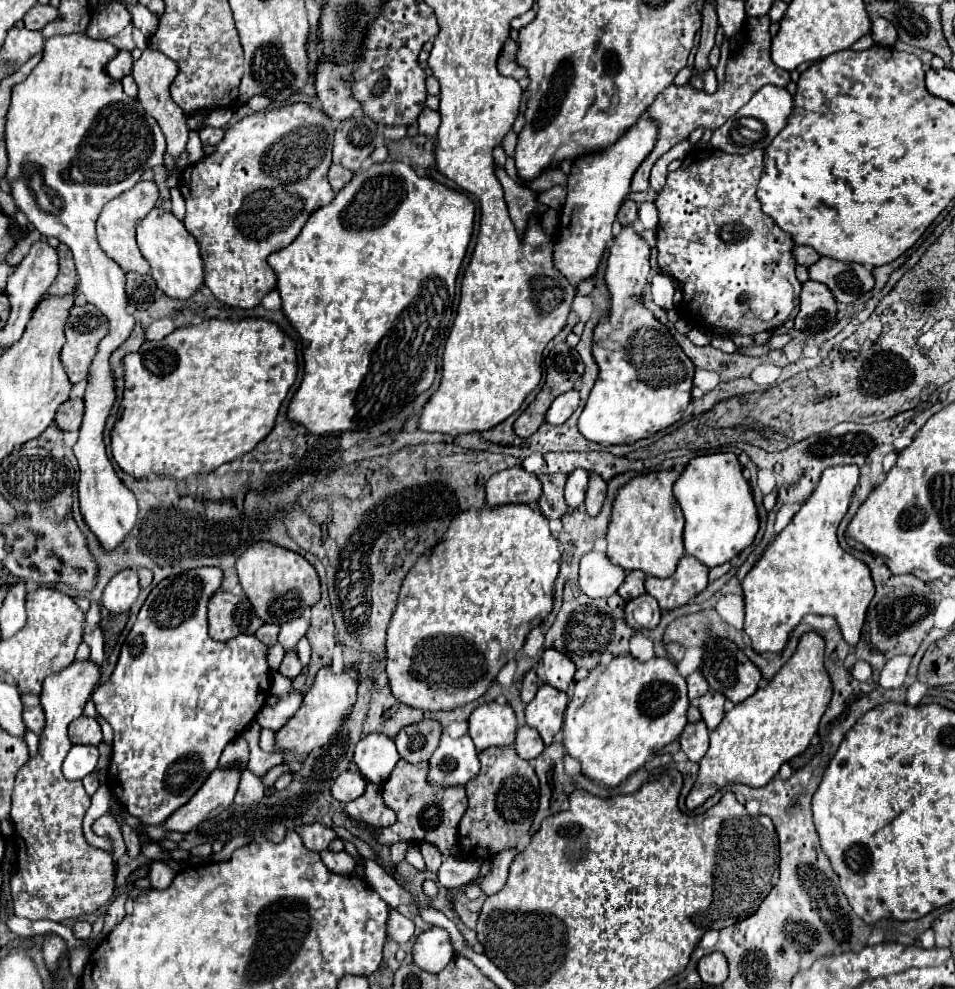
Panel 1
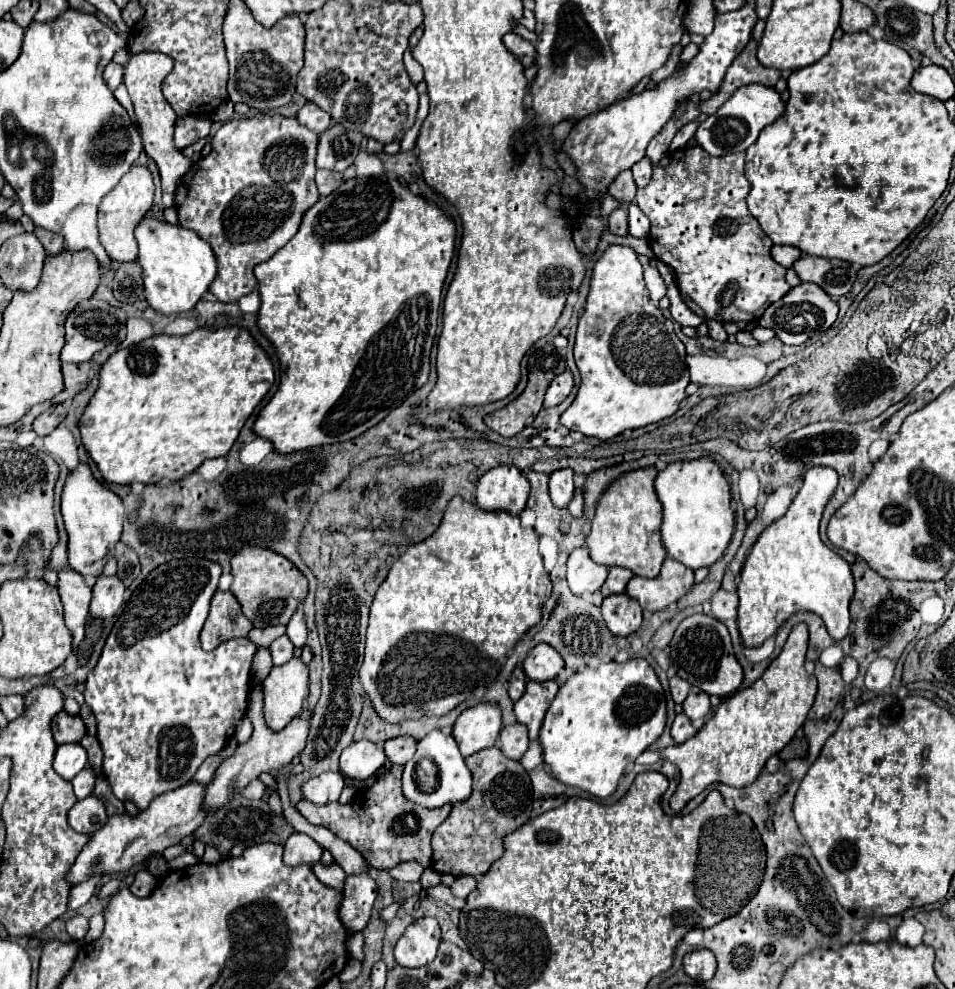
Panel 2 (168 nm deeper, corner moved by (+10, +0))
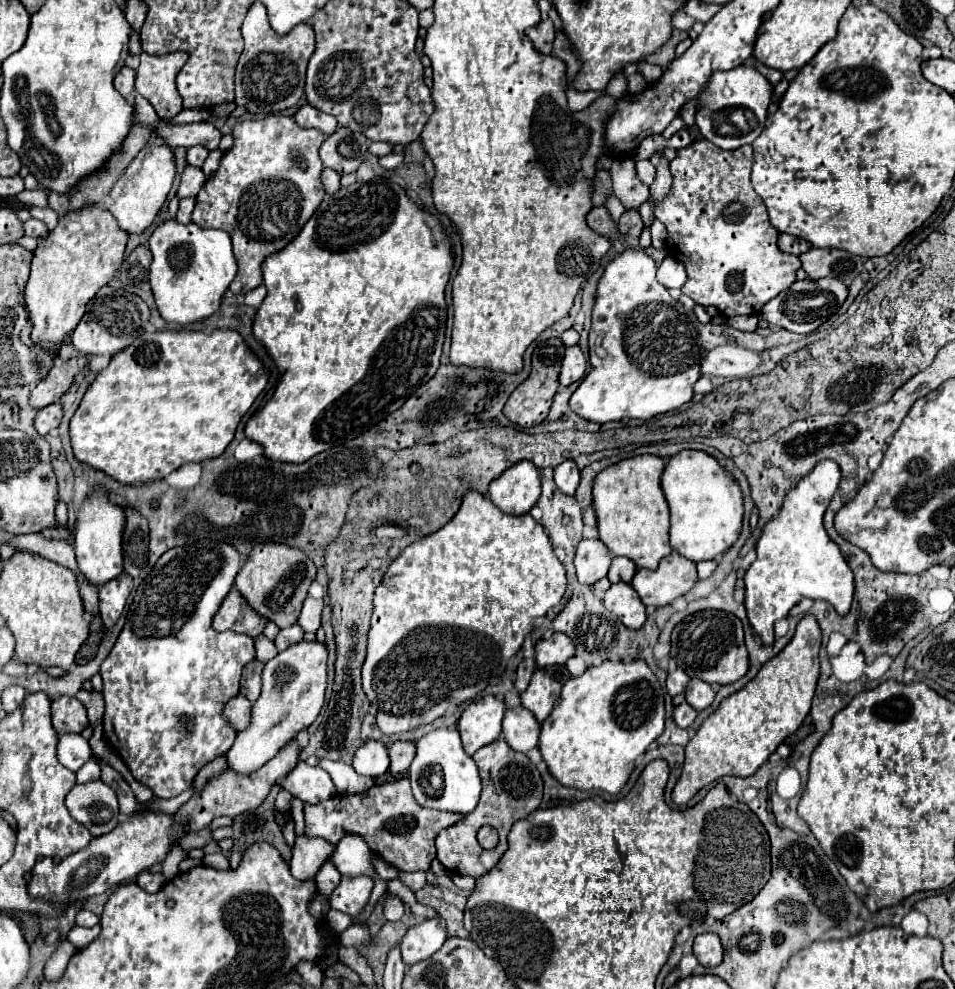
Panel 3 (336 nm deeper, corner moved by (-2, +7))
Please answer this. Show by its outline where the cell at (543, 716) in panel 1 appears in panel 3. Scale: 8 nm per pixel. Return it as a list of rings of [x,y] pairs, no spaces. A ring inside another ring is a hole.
[[[552,665],[546,669],[534,671],[534,677],[528,685],[528,689],[520,695],[522,707],[534,713],[538,723],[546,719],[546,715],[554,709],[554,703],[560,695],[562,683],[570,679],[570,673],[564,665]]]

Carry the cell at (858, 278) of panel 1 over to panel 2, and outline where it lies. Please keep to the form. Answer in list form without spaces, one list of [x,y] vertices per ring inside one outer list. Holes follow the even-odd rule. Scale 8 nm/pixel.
[[[802,256],[800,260],[794,262],[792,268],[802,282],[818,284],[832,298],[850,292],[856,280],[856,268],[850,262],[836,260],[836,258],[828,260],[818,256]]]

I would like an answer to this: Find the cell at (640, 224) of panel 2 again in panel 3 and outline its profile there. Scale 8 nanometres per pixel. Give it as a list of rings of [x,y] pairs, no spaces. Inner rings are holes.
[[[654,219],[654,223],[650,225],[650,235],[652,235],[652,247],[662,249],[664,247],[664,239],[666,239],[666,229],[658,219]]]

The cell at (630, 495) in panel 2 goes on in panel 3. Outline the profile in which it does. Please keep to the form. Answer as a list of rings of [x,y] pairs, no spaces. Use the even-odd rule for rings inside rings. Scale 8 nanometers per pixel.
[[[638,455],[632,459],[624,459],[616,465],[606,467],[594,481],[594,511],[598,519],[598,531],[600,531],[600,541],[608,547],[612,555],[622,555],[628,557],[636,563],[636,567],[644,569],[658,569],[660,559],[672,553],[672,547],[668,543],[668,503],[660,487],[660,475],[664,471],[664,461],[662,457],[656,455]]]

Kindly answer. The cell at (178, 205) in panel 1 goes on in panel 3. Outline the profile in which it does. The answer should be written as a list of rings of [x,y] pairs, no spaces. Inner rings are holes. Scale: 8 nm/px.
[[[180,199],[180,209],[178,209],[178,215],[176,215],[176,221],[180,221],[180,223],[190,223],[190,221],[192,221],[194,205],[196,205],[194,199]]]

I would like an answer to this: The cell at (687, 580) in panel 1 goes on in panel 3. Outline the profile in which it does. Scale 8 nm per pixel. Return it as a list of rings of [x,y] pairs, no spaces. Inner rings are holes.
[[[672,551],[660,561],[656,571],[638,569],[632,579],[632,587],[646,607],[664,607],[676,597],[686,595],[696,581],[696,563]]]

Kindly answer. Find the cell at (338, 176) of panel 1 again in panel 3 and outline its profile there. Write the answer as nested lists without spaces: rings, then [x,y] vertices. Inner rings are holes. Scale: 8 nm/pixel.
[[[324,169],[322,171],[322,183],[324,183],[324,187],[326,187],[328,193],[336,193],[340,189],[340,175],[336,171]]]

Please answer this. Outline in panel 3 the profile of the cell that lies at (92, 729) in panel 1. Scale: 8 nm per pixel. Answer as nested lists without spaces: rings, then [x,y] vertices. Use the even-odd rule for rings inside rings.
[[[58,697],[52,701],[52,725],[64,733],[82,733],[88,727],[86,707],[76,697]]]

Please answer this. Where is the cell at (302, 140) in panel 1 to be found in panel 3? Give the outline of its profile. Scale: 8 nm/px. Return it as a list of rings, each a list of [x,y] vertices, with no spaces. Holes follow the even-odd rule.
[[[268,115],[260,121],[240,121],[232,129],[234,145],[222,155],[218,173],[210,175],[196,197],[196,207],[192,213],[192,221],[202,227],[222,229],[232,237],[234,257],[238,263],[238,273],[230,283],[230,291],[236,295],[244,295],[258,285],[262,285],[262,261],[284,249],[304,227],[304,223],[314,215],[318,205],[322,203],[326,191],[322,191],[322,161],[318,159],[318,147],[322,145],[322,131],[304,129],[294,123],[292,117],[286,115]]]

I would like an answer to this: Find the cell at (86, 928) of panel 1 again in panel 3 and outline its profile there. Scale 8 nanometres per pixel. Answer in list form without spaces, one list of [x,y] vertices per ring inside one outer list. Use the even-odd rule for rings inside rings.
[[[80,909],[78,915],[76,915],[76,925],[82,925],[82,927],[94,927],[98,921],[100,919],[94,913],[86,911],[86,909]]]

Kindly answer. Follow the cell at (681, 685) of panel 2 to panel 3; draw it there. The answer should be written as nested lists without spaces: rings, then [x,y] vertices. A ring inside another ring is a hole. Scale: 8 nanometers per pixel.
[[[676,669],[674,673],[668,673],[668,679],[666,679],[666,687],[668,687],[668,693],[670,695],[678,695],[678,693],[684,693],[686,691],[686,683],[690,681],[690,677],[686,675],[686,671],[682,669]]]

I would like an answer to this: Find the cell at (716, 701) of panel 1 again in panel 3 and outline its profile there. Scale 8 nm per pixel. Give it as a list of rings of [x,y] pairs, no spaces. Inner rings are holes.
[[[690,679],[688,683],[688,689],[686,689],[686,701],[696,709],[696,711],[702,711],[706,707],[712,705],[714,701],[714,691],[710,687],[710,683],[706,681],[700,681],[700,679]]]

